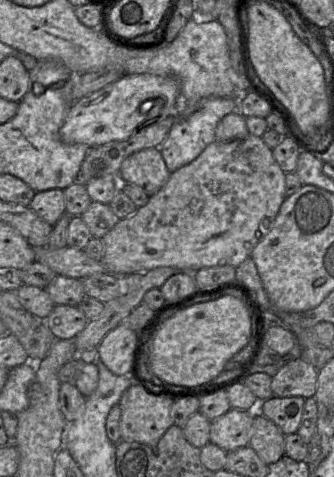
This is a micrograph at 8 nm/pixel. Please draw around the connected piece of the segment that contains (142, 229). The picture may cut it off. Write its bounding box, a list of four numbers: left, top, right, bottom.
[102,134,285,276]

